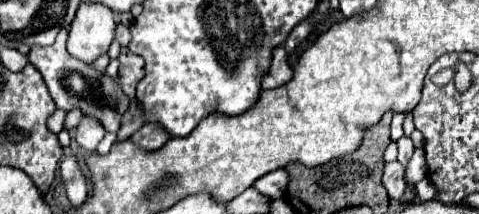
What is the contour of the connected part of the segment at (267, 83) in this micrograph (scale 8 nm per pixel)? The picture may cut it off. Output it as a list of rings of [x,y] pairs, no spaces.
[[[276,47],[274,57],[272,57],[272,65],[268,75],[262,81],[262,89],[274,89],[274,87],[282,87],[292,79],[294,71],[288,65],[288,55],[284,51],[284,47]]]

